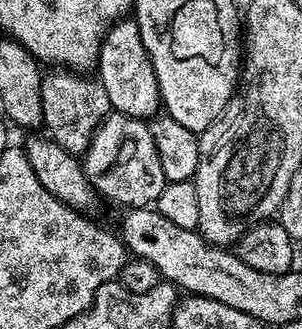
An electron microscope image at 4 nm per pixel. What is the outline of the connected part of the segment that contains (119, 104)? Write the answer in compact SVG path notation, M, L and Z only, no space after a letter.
M135 19L120 20L113 24L112 29L104 36L98 61L98 79L100 85L106 90L113 109L121 112L123 116L148 120L161 111L158 78L146 54L146 46L142 46L142 38Z

